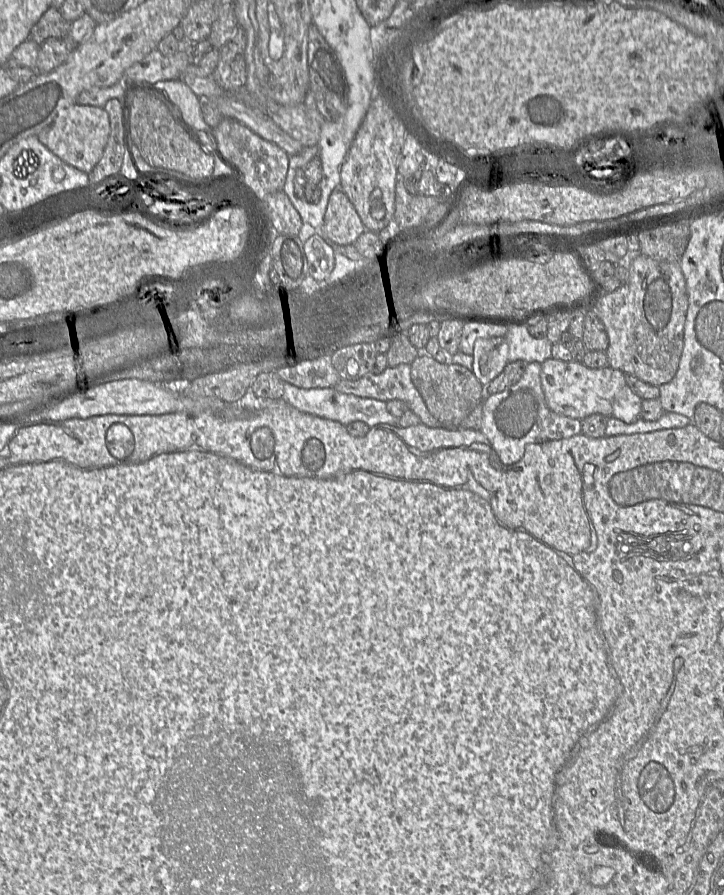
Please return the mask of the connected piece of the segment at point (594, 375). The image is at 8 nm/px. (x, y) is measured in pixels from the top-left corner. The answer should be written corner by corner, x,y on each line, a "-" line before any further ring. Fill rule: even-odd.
549,358
541,363
541,385
548,408
556,414
582,420
592,414
612,417
613,401
626,385
625,374
609,366
590,369
582,362

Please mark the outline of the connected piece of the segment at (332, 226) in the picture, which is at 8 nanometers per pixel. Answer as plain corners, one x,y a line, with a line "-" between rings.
333,190
324,216
326,237
338,245
351,245
365,232
354,206
342,190

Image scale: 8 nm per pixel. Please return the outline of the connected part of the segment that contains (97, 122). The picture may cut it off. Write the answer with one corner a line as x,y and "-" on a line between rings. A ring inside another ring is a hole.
75,104
59,113
49,126
38,134
38,139
65,163
89,173
101,159
109,136
110,120
104,107

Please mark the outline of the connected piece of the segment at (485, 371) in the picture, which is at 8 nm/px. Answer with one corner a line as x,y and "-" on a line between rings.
505,337
479,338
474,343
472,372
484,386
508,364
509,345

